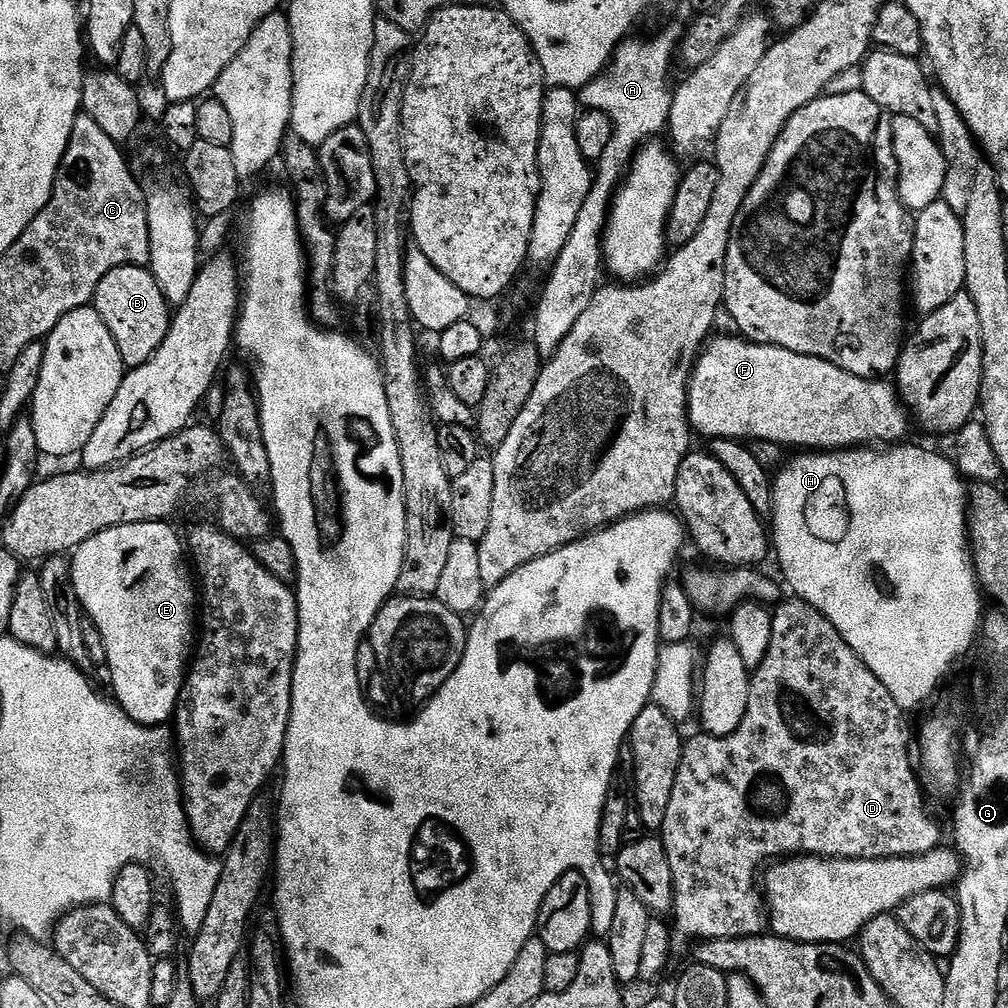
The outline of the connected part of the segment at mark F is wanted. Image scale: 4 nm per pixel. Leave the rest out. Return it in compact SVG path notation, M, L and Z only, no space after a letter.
M736 334L718 336L705 343L700 357L696 359L696 366L692 369L692 378L688 381L688 423L699 435L701 432L702 435L708 436L707 438L741 442L765 440L766 442L774 442L778 446L789 444L790 447L796 448L792 450L855 450L865 446L896 446L903 441L900 439L907 434L910 412L902 403L899 391L891 383L880 378L867 380L861 376L850 374L817 356L803 356L773 344L753 344Z

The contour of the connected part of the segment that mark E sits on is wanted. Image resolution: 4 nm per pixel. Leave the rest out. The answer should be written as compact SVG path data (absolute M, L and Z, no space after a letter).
M151 520L150 522L146 522L145 524L123 524L122 526L114 526L110 530L106 530L105 532L99 532L98 534L94 534L90 537L86 542L82 542L79 548L76 549L74 555L71 557L70 563L72 566L72 577L74 578L74 590L78 594L78 598L80 599L80 607L84 609L87 619L92 620L98 626L98 630L102 634L102 638L106 642L106 654L108 655L108 663L106 665L107 671L112 671L112 688L116 692L120 692L120 696L118 695L118 703L121 708L124 709L125 712L128 713L129 718L131 718L134 722L138 722L139 724L147 724L149 726L164 726L169 723L176 715L176 704L180 700L180 691L184 688L184 681L186 679L186 660L184 664L184 655L188 652L188 643L193 643L194 640L194 628L192 632L192 619L197 619L198 616L198 592L194 587L194 576L190 571L189 561L186 559L186 548L182 543L182 536L179 536L178 533L175 532L174 529L171 528L171 523L161 522L159 520Z

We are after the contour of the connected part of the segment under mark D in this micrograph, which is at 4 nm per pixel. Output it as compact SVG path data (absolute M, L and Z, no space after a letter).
M781 599L772 612L770 650L752 676L752 689L742 726L738 726L738 730L729 736L699 734L684 745L678 778L674 778L674 794L670 794L670 806L666 810L666 822L662 829L662 841L670 862L675 927L678 932L680 927L682 935L693 936L693 941L696 942L737 940L739 936L761 935L769 927L770 917L758 877L765 865L777 858L822 856L829 860L889 860L903 856L924 856L930 850L941 847L940 824L932 817L932 812L924 801L926 788L914 755L914 728L908 725L904 716L907 716L905 709L894 702L894 694L890 694L890 690L878 682L874 670L870 670L870 666L866 666L866 662L862 662L862 658L850 650L846 638L834 630L834 626L822 613L814 610L814 606L805 600Z

